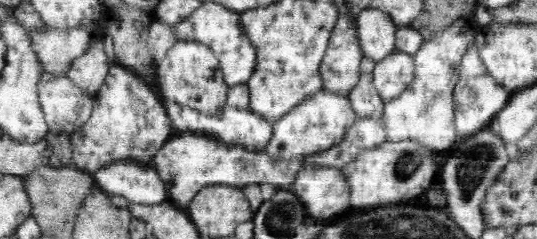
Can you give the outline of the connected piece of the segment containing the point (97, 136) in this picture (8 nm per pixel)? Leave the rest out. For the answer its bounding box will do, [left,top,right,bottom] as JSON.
[69,64,174,174]

